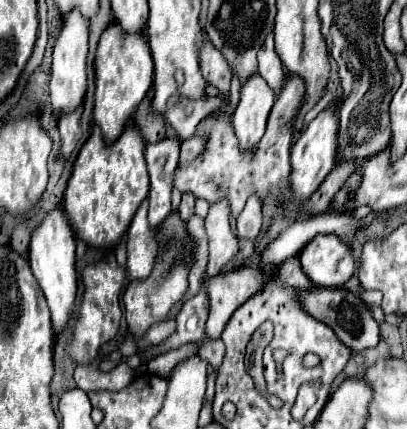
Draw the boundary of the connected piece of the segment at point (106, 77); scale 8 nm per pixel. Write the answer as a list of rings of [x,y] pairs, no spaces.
[[[115,21],[111,23],[99,39],[97,53],[95,53],[95,109],[93,119],[101,127],[105,141],[115,141],[127,119],[133,115],[135,107],[143,101],[149,87],[153,83],[153,59],[143,33],[127,33]]]

